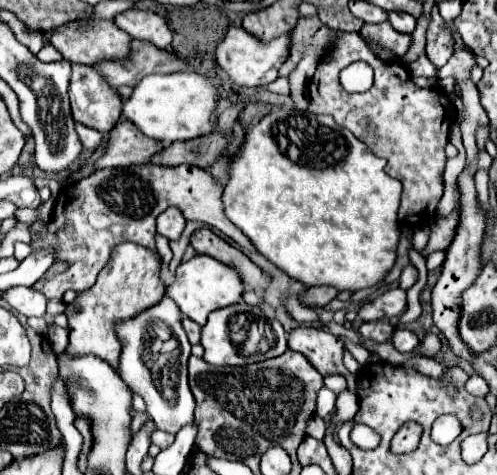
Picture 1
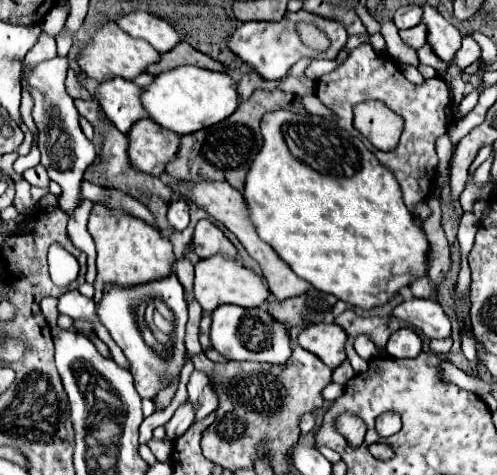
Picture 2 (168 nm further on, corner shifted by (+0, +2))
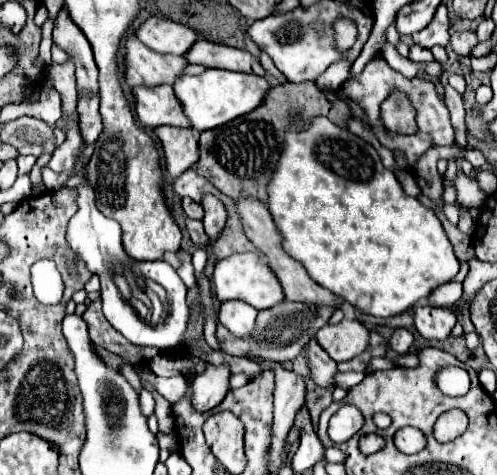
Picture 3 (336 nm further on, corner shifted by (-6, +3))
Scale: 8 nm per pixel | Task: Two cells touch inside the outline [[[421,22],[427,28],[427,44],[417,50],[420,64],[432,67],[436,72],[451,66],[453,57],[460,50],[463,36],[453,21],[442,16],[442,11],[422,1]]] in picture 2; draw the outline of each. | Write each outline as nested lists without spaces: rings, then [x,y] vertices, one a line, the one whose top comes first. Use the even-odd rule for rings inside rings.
[[[422,1],[421,10],[423,16],[421,22],[427,28],[427,45],[430,45],[433,53],[439,60],[453,62],[453,57],[460,50],[463,36],[454,26],[453,21],[442,16],[442,11],[431,7]]]
[[[427,44],[417,50],[417,55],[420,64],[432,67],[436,72],[446,70],[451,66],[451,62],[439,60],[439,57],[436,56],[436,53],[433,53],[432,48],[430,48],[430,45]]]

